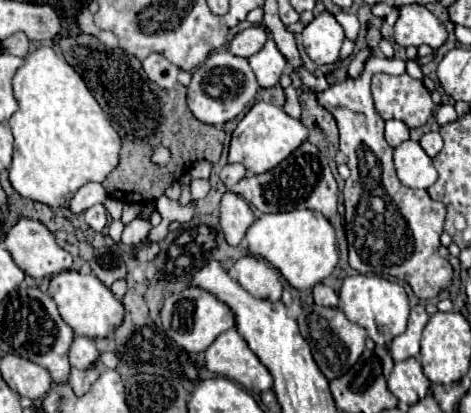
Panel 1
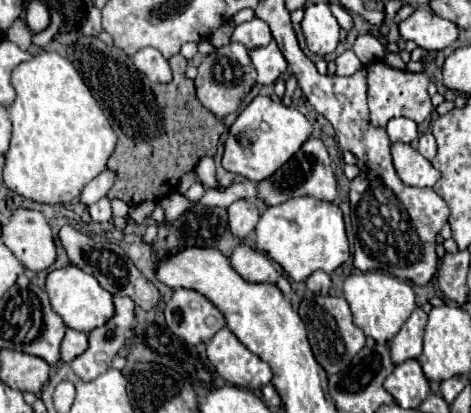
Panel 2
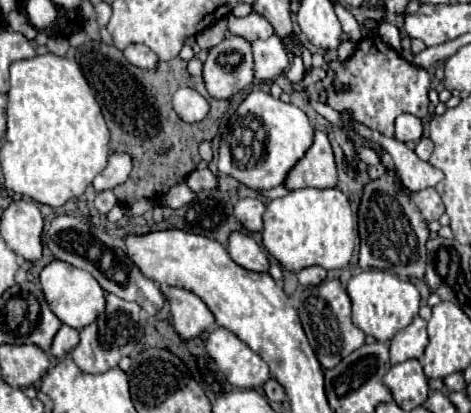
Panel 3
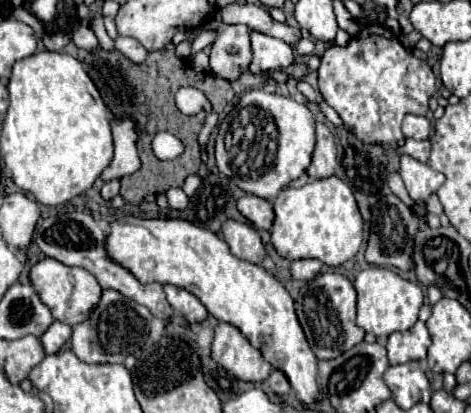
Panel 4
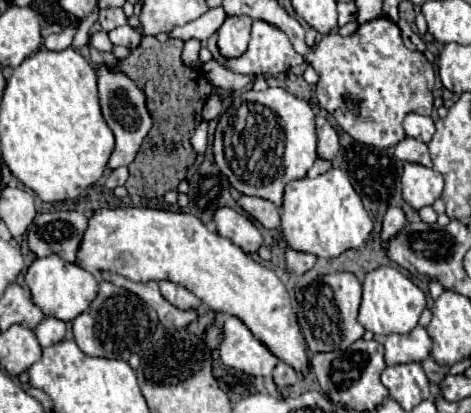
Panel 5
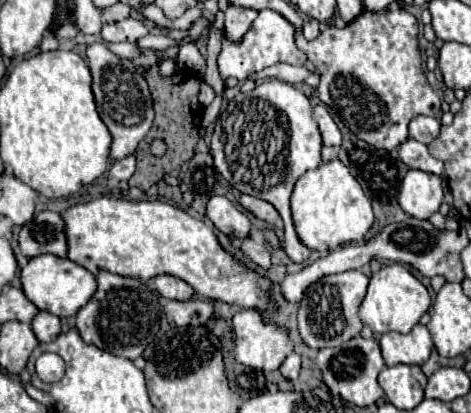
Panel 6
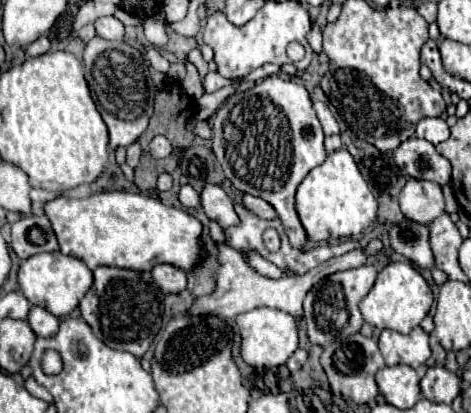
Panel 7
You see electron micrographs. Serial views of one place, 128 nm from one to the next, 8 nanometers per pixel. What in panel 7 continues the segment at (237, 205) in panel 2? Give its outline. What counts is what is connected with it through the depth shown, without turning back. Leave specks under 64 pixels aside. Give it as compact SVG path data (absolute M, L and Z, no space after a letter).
M244 194L242 204L244 204L248 210L252 210L258 218L264 218L264 220L274 220L274 218L276 218L276 210L274 210L266 200L262 200L262 198Z

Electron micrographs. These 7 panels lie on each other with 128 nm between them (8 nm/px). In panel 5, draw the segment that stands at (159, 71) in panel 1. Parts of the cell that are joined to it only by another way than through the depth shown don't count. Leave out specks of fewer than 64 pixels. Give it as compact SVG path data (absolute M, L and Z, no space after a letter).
M124 24L124 26L120 26L120 28L110 30L108 36L110 36L110 42L112 42L114 46L128 46L128 48L132 48L132 50L134 50L134 48L140 44L140 40L142 40L140 32L138 32L136 28L132 28L130 24Z

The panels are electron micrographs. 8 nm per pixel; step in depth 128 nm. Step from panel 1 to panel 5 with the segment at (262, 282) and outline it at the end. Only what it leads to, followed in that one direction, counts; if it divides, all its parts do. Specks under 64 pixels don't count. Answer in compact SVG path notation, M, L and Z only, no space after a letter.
M224 206L214 212L214 222L218 234L240 246L244 252L252 254L262 246L262 236L248 216Z

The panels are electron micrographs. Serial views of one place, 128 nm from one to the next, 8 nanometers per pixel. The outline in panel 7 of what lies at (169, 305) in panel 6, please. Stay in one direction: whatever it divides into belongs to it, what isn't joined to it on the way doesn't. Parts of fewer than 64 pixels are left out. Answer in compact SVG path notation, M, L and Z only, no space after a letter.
M216 244L218 248L218 262L220 262L220 268L218 268L218 278L216 278L216 290L210 294L210 296L202 296L198 298L190 312L192 314L216 314L224 320L234 320L240 312L248 312L252 308L258 308L258 306L268 306L268 308L278 308L278 310L284 310L288 314L292 314L294 318L300 318L303 314L303 302L308 294L308 290L320 282L324 276L330 276L338 270L350 270L350 268L358 268L366 262L366 256L362 250L352 250L348 254L342 254L342 256L336 256L320 266L316 266L312 272L304 274L304 276L284 276L280 280L272 280L272 278L266 278L262 274L258 274L254 268L250 268L246 264L246 260L230 246L226 244Z

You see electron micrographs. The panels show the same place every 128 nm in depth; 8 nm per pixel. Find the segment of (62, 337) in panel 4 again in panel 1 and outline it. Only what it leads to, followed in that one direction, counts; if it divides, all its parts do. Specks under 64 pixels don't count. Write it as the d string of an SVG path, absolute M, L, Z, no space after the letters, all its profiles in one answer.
M74 336L68 356L70 356L70 364L74 368L88 368L88 364L92 364L92 360L96 360L96 356L100 356L100 352L92 338Z

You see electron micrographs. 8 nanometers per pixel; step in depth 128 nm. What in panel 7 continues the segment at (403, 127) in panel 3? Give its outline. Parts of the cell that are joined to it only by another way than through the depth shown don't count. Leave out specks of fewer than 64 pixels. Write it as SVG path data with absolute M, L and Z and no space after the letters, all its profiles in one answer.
M424 118L416 126L416 136L432 144L440 144L450 138L450 128L442 118Z

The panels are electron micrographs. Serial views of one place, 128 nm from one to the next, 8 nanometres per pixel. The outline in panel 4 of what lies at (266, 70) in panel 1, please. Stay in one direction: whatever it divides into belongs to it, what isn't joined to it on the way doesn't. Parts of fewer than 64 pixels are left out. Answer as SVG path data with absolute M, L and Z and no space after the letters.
M252 32L252 64L250 72L266 72L266 70L284 70L294 64L294 48L284 40L266 36L262 32Z

